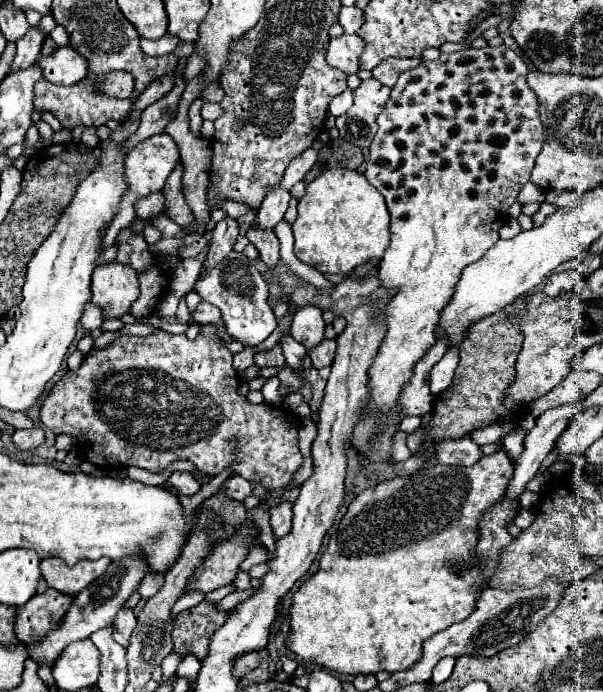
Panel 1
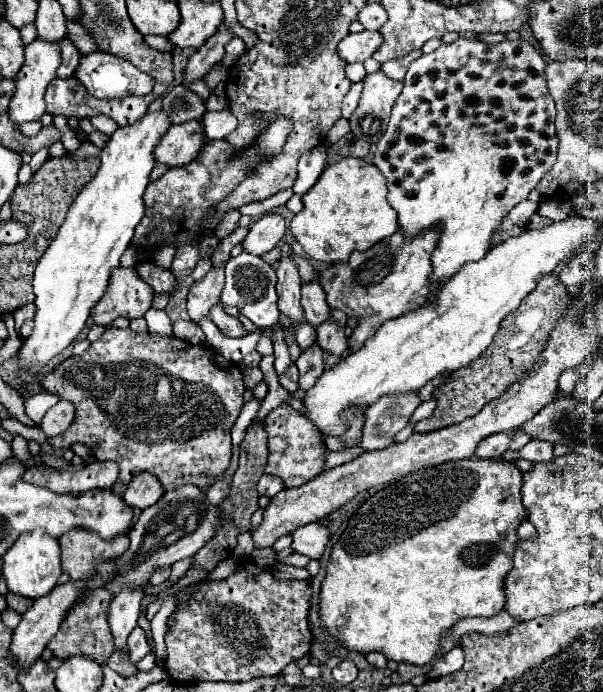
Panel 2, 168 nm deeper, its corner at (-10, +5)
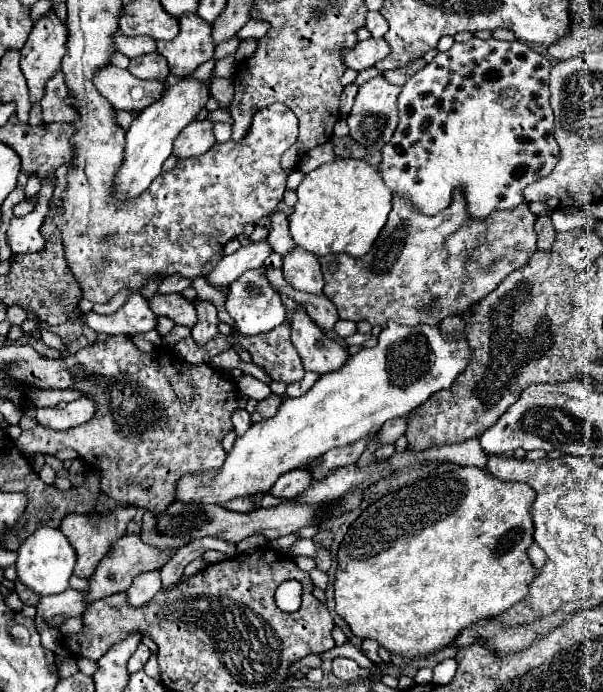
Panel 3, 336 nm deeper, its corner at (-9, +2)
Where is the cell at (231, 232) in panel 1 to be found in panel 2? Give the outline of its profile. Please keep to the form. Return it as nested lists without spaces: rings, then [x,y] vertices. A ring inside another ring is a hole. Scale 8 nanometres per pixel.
[[[223,266],[221,268],[211,268],[207,276],[199,282],[195,282],[187,294],[187,312],[191,316],[191,322],[199,324],[203,318],[209,316],[209,310],[219,304],[219,296],[225,284],[223,276]]]

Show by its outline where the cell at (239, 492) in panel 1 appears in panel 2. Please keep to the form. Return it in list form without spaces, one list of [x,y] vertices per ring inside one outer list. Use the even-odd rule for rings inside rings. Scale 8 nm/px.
[[[265,474],[265,476],[259,480],[259,484],[257,484],[259,494],[261,494],[261,496],[269,496],[269,498],[273,498],[275,494],[279,494],[283,488],[285,488],[283,480],[281,480],[279,476],[269,476],[269,474]]]

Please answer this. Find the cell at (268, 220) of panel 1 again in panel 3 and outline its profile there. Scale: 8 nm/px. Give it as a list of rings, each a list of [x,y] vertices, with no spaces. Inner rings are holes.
[[[266,239],[262,241],[250,241],[248,245],[242,245],[236,253],[224,257],[216,269],[208,275],[210,285],[230,285],[232,279],[238,279],[244,271],[256,269],[264,265],[264,259],[272,253],[272,247]]]

